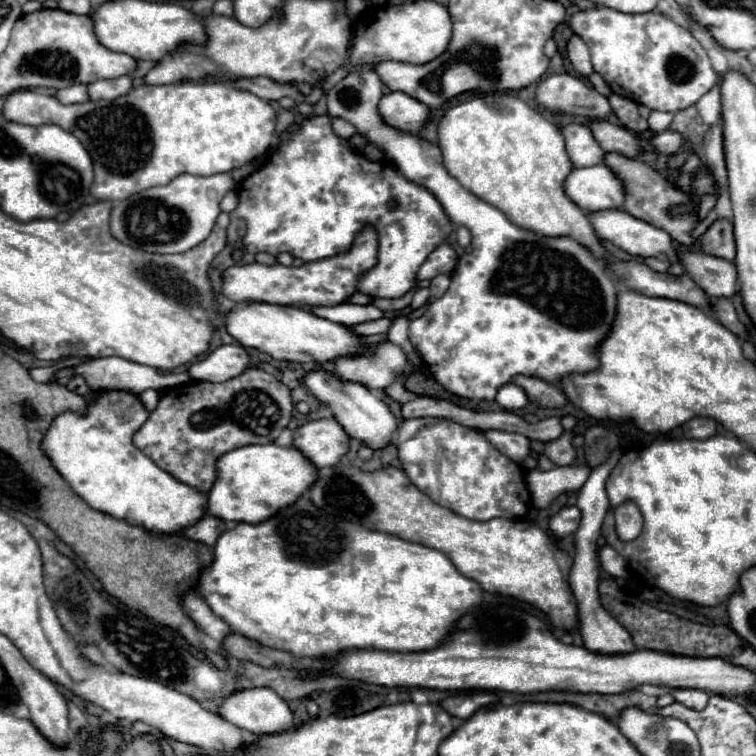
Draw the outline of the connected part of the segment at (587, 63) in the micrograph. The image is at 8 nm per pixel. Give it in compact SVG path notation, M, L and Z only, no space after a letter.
M571 36L567 42L567 58L573 64L573 68L581 74L581 76L589 76L593 72L591 66L591 58L589 58L589 50L585 46L585 42L579 36Z

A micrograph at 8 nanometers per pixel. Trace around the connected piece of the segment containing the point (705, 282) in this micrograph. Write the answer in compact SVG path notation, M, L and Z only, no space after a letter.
M699 250L679 252L677 262L711 298L731 298L737 292L737 270L733 262Z

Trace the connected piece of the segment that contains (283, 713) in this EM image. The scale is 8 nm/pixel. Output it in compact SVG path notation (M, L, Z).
M245 688L235 690L229 696L225 696L219 704L219 716L233 726L247 730L251 734L273 734L273 732L285 732L293 726L293 712L289 710L287 702L281 700L271 688Z

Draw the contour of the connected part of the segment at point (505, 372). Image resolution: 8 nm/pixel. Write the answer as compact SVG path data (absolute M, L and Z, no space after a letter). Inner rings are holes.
M355 70L355 72L349 72L343 80L339 80L329 92L327 92L327 108L329 108L329 116L339 116L347 122L351 122L355 128L357 128L357 134L363 134L367 136L369 142L377 144L383 148L383 152L391 158L391 162L395 164L395 168L411 182L415 184L421 184L425 186L429 192L435 194L435 198L441 202L441 206L445 208L445 214L449 216L449 220L453 224L461 224L461 226L467 226L471 230L471 236L473 236L473 242L471 242L471 252L463 254L459 260L457 260L457 266L451 274L451 284L447 288L447 292L439 298L439 300L433 300L427 308L427 312L415 320L411 320L411 326L409 326L409 340L411 344L415 346L415 350L419 352L419 358L423 360L423 364L429 368L429 372L433 374L433 378L449 392L457 394L457 396L463 396L463 398L469 398L469 400L495 400L495 394L501 386L509 384L517 374L525 374L525 376L535 376L535 378L541 378L545 382L553 382L557 384L561 376L565 374L571 374L571 372L591 372L599 366L599 358L597 358L597 348L599 348L599 342L609 334L611 330L611 324L613 324L613 318L615 318L615 300L617 300L617 284L605 274L601 262L589 252L589 248L585 248L583 244L575 242L573 238L569 236L557 236L557 238L547 238L547 236L541 236L541 234L535 234L531 230L525 230L525 228L519 228L515 226L501 210L497 210L495 206L479 200L475 194L467 192L453 176L447 174L447 170L443 168L443 158L441 158L441 150L435 146L435 144L429 144L427 140L423 138L415 138L411 134L403 134L391 126L387 126L379 112L377 112L377 102L383 94L383 82L381 78L377 76L375 70Z

